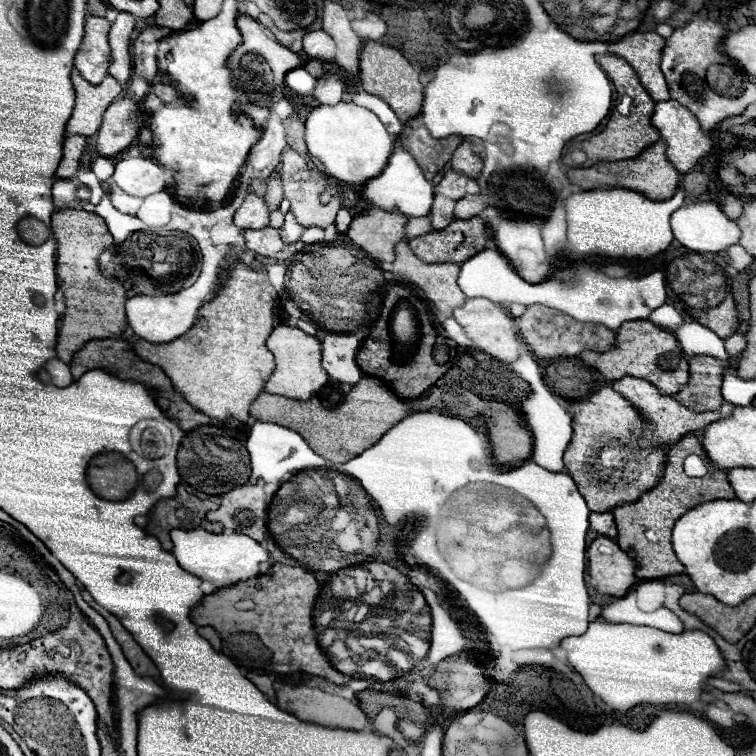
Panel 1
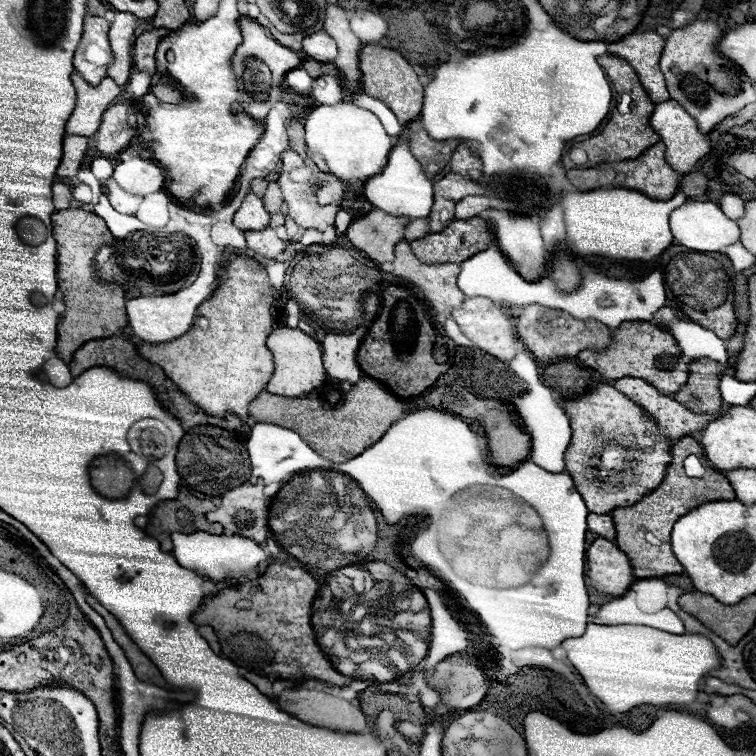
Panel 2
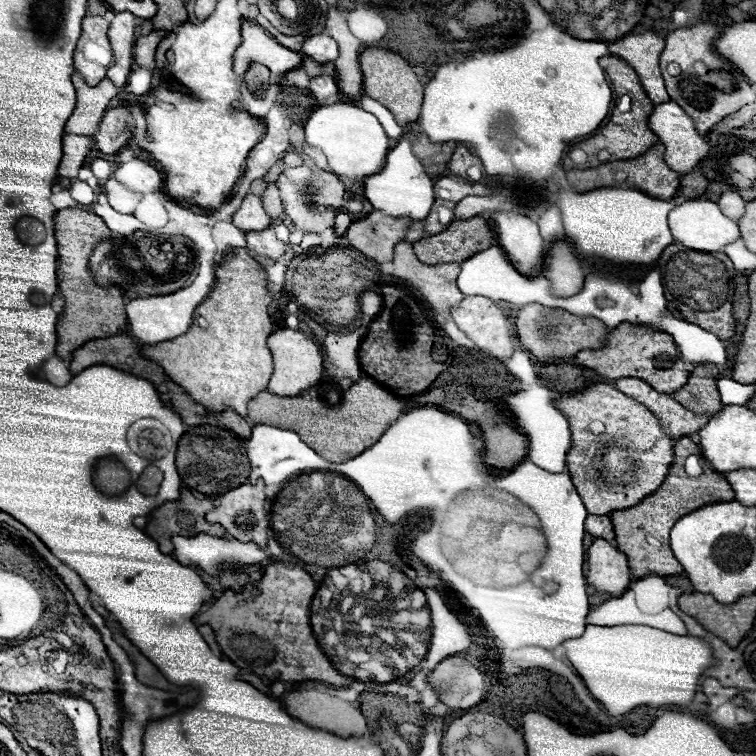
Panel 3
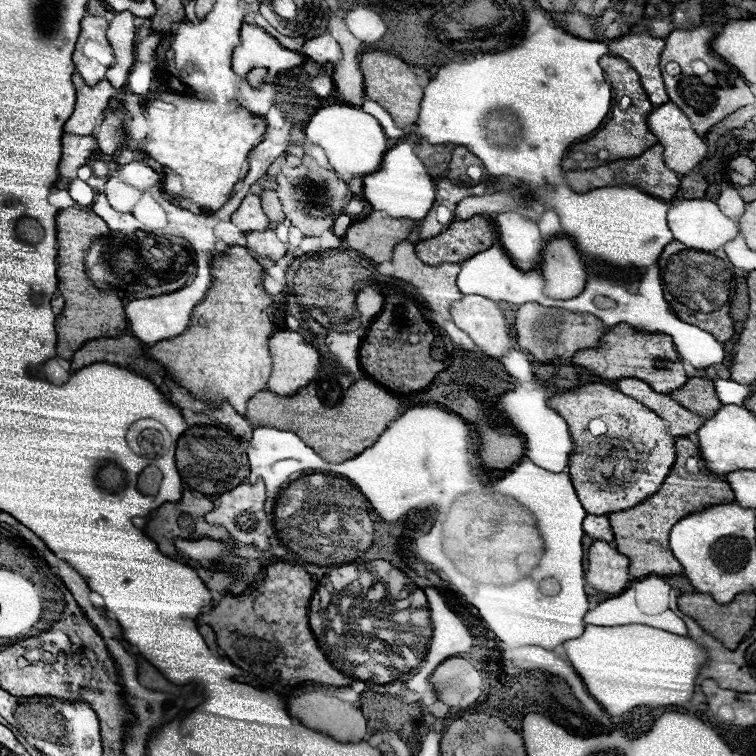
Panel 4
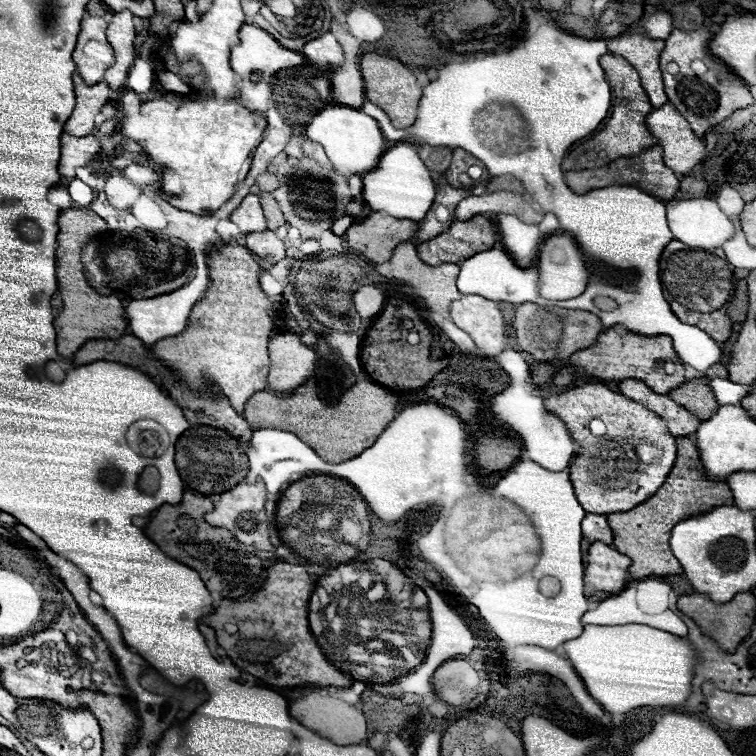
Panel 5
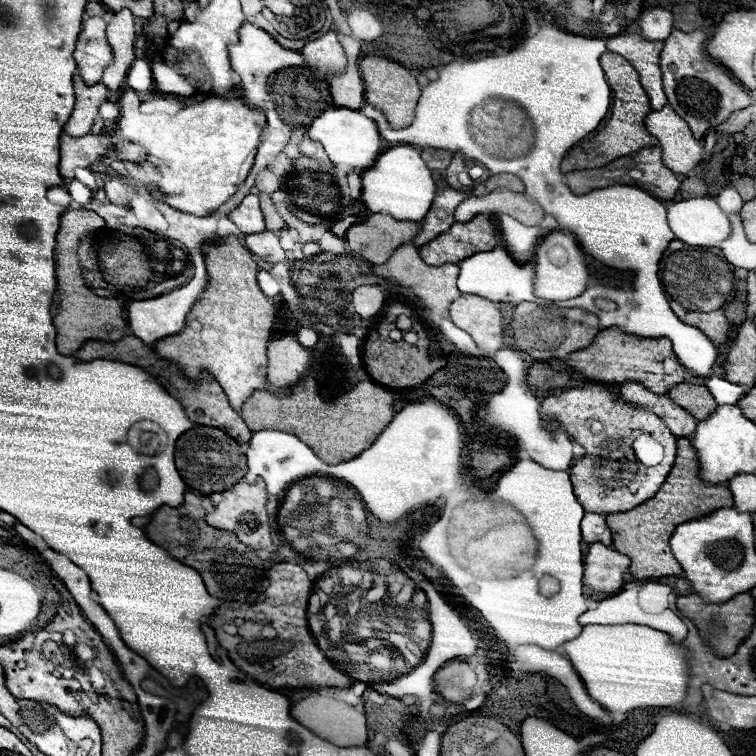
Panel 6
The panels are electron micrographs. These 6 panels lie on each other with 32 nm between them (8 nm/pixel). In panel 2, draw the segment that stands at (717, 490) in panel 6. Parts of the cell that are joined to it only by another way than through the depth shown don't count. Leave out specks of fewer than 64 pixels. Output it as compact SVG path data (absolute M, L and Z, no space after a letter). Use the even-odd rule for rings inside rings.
M684 436L680 438L676 444L672 444L672 460L666 468L666 476L660 482L660 486L656 490L652 490L650 494L646 494L640 502L632 504L632 506L624 506L624 508L616 508L612 512L614 524L616 524L616 544L620 550L624 550L628 554L628 558L632 558L632 566L634 566L634 576L636 578L660 578L660 576L668 576L668 574L682 574L684 568L682 564L676 560L672 546L670 546L670 532L674 522L684 516L686 512L690 512L692 508L704 504L704 502L714 502L714 500L734 500L736 494L730 486L730 482L726 480L726 476L716 470L716 468L708 468L706 474L702 478L690 478L684 474L682 462L688 454L696 454L700 458L704 458L704 452L700 448L700 444L692 438L692 436ZM646 532L654 532L656 538L660 540L660 546L652 546L646 542L644 534Z

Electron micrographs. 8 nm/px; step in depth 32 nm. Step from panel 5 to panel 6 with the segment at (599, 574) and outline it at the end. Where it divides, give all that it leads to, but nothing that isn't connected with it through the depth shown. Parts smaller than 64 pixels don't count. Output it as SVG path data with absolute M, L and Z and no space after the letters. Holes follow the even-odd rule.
M594 542L588 548L584 564L584 584L596 592L616 594L624 586L624 572L630 566L630 558Z

